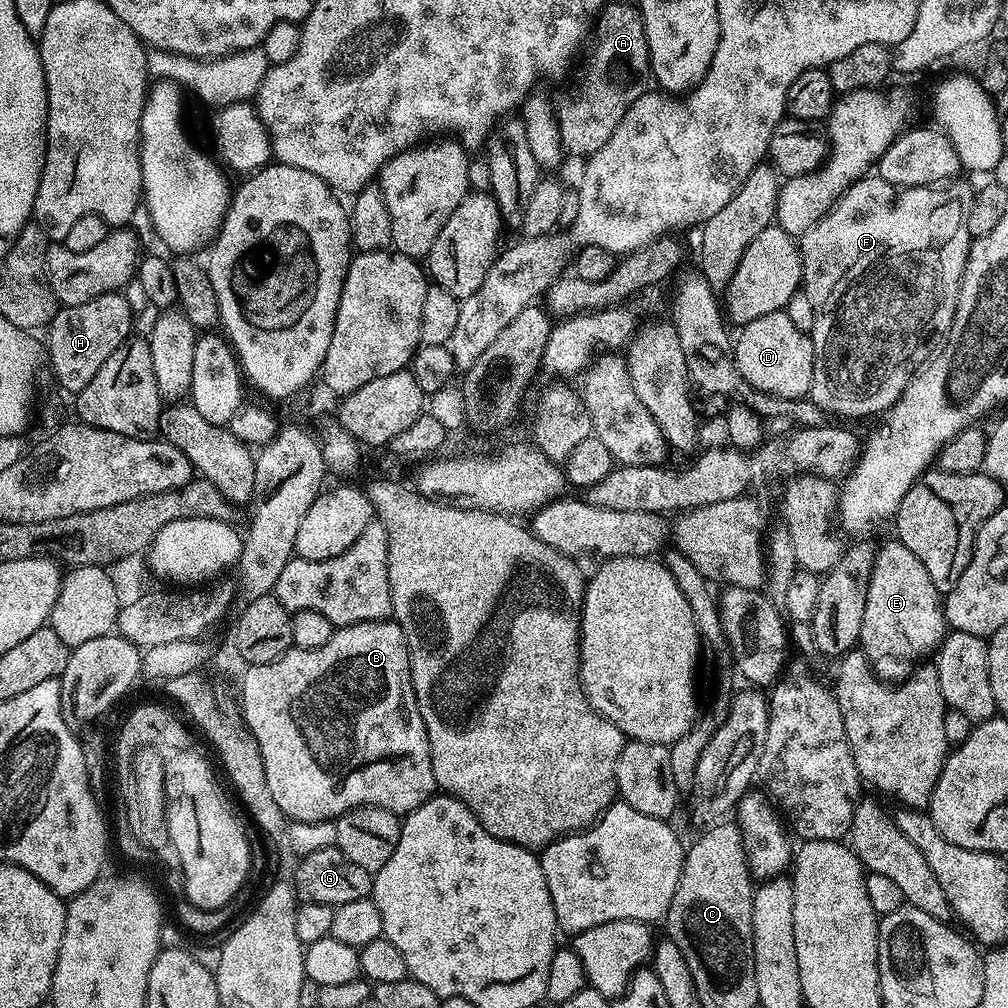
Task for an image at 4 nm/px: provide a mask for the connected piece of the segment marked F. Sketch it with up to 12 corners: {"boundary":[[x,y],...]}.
{"boundary":[[865,174],[799,237],[810,398],[887,412],[947,338],[970,237]]}

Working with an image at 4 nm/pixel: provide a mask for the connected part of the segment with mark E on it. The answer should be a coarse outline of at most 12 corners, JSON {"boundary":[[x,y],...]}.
{"boundary":[[899,539],[868,579],[859,642],[885,682],[939,649],[944,601]]}

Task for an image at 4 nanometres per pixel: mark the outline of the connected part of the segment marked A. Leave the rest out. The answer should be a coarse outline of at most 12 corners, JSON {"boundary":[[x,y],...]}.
{"boundary":[[605,3],[592,82],[558,112],[564,151],[606,146],[652,76],[635,3]]}

